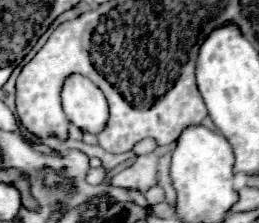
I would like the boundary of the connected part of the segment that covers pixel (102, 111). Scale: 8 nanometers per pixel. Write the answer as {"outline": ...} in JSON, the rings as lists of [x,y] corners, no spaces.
{"outline":[[[72,74],[62,88],[62,106],[68,120],[82,132],[100,134],[108,122],[108,102],[102,90],[86,76]]]}

